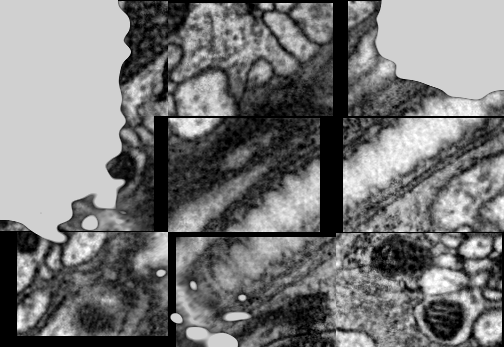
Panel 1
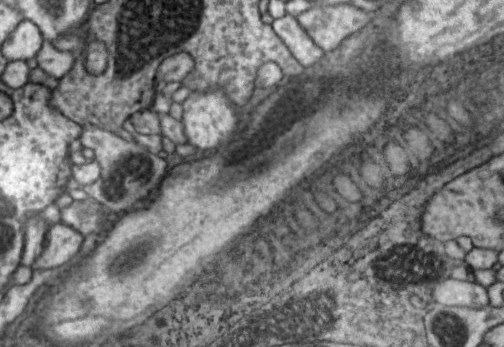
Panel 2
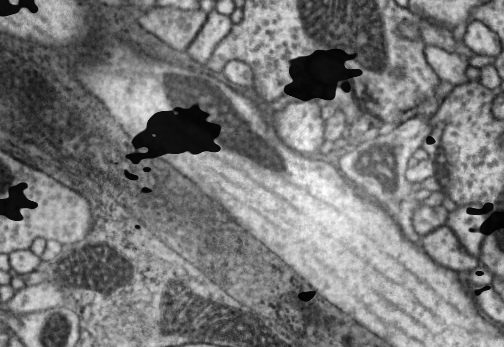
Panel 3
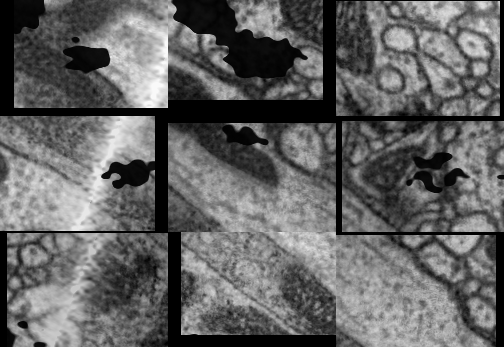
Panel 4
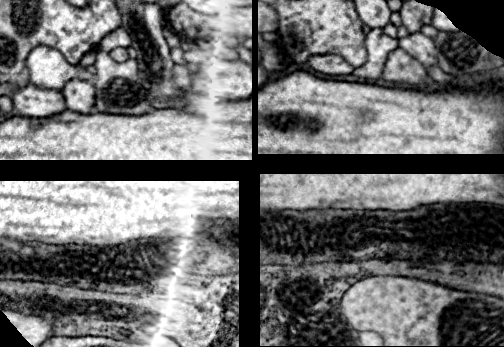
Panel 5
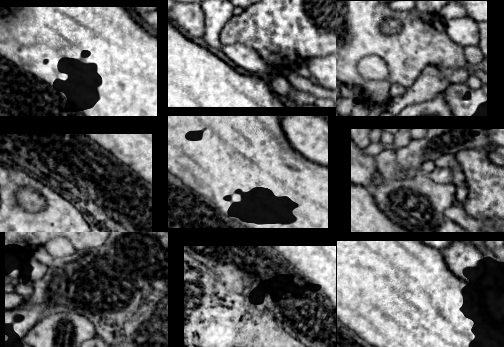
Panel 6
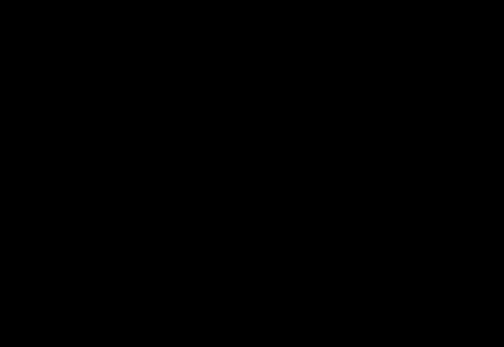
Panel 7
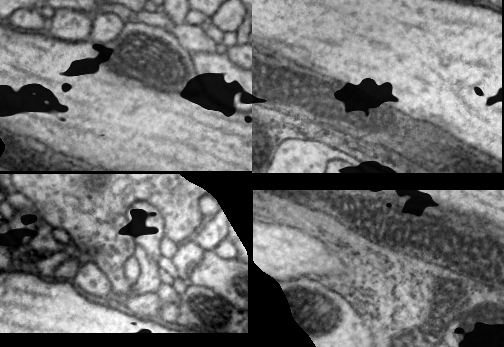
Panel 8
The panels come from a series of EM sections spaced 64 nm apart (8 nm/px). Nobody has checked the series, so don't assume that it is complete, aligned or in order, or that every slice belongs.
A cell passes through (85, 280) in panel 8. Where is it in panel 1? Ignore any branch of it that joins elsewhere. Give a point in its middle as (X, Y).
(261, 72)

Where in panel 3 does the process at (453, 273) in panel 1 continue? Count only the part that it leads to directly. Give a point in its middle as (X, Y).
(31, 300)

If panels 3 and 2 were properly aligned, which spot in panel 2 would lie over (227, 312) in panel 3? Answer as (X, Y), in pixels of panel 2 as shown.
(276, 312)

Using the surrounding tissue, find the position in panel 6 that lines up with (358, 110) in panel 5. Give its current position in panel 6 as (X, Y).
(194, 77)

